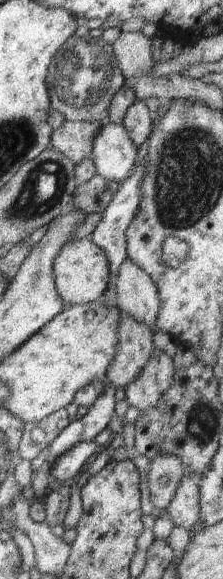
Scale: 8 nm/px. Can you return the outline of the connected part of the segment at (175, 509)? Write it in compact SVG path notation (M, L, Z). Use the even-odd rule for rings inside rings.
M189 474L183 475L171 503L166 507L175 526L192 531L193 525L200 519L199 500L196 477Z

